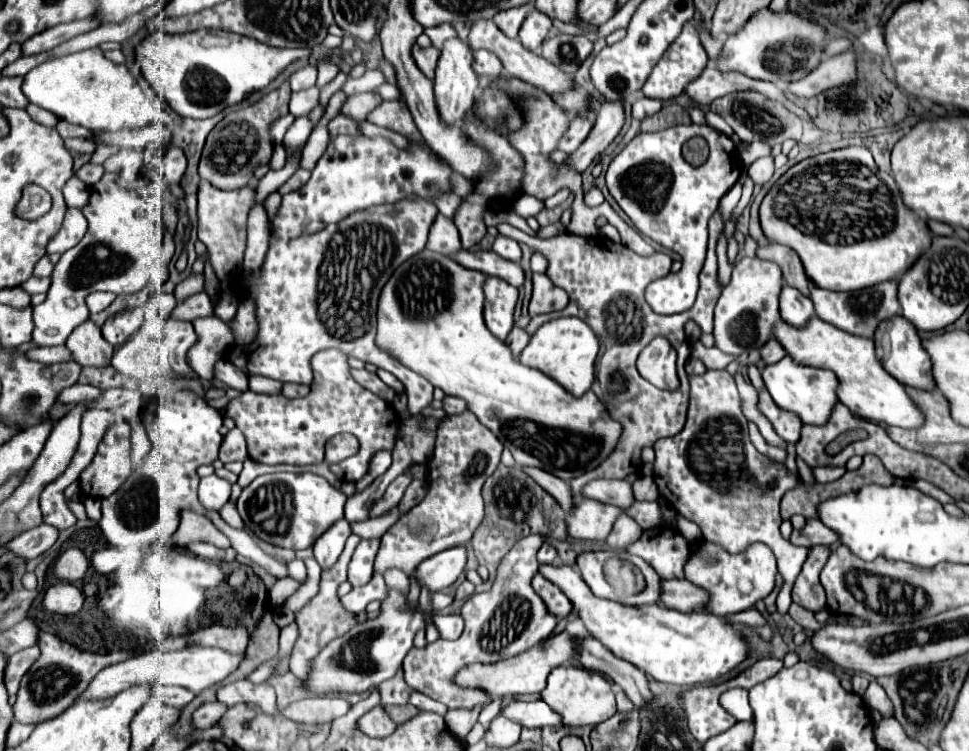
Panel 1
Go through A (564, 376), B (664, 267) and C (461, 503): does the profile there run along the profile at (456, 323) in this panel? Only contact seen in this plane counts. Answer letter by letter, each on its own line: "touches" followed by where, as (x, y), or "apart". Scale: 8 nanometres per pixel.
A: touches (553, 378)
B: touches (613, 417)
C: touches (486, 426)

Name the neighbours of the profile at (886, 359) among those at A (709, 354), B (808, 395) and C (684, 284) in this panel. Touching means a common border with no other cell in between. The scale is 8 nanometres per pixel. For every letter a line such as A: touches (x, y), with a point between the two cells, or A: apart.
A: apart
B: apart
C: apart

